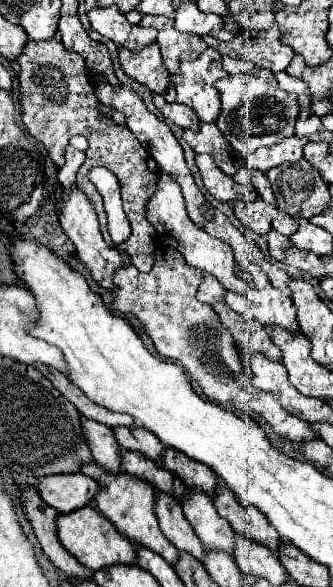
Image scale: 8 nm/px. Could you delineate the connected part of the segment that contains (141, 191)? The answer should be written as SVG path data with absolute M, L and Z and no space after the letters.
M57 39L51 41L29 41L23 49L23 55L19 57L19 93L21 93L21 123L27 127L27 131L45 145L49 157L53 159L55 167L61 169L65 161L65 147L67 141L73 135L85 135L89 141L89 147L85 151L86 159L79 168L76 176L76 184L93 203L95 213L99 217L103 239L113 245L109 233L107 233L107 217L103 215L103 203L101 195L95 189L93 183L89 183L87 173L101 165L115 173L115 177L121 183L121 199L127 219L131 221L131 237L123 241L117 249L125 251L133 265L137 269L151 269L153 267L153 251L155 251L155 229L145 217L145 205L149 197L155 193L159 167L149 157L149 153L141 147L137 137L123 127L113 125L111 121L103 121L99 113L99 99L95 97L95 91L87 79L85 61L77 53L65 51L63 43Z

